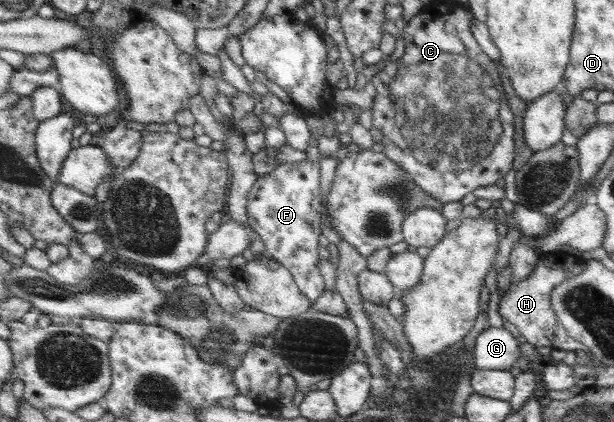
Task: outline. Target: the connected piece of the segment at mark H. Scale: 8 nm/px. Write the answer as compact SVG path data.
M570 251L566 252L563 259L557 253L557 267L551 267L551 265L542 263L540 259L537 260L535 269L526 278L518 282L511 282L509 288L502 295L498 312L505 324L511 327L523 341L535 345L536 348L548 347L574 352L579 349L587 351L580 341L577 341L565 331L550 302L551 290L555 286L569 278L578 276L583 270L583 260Z

